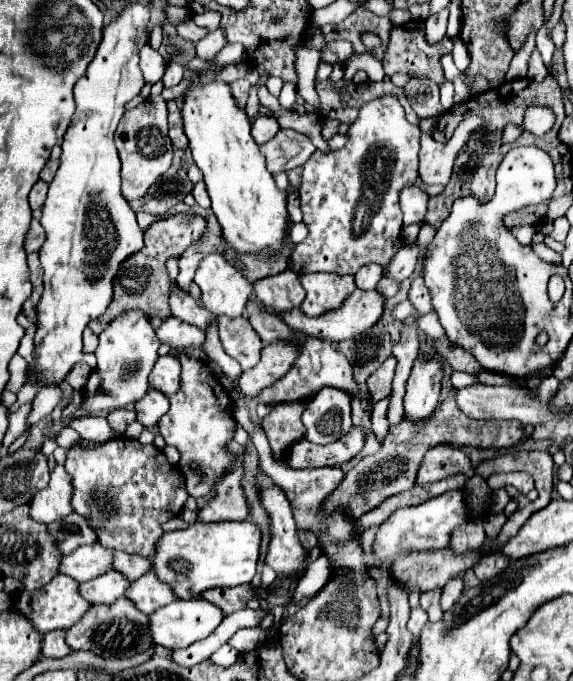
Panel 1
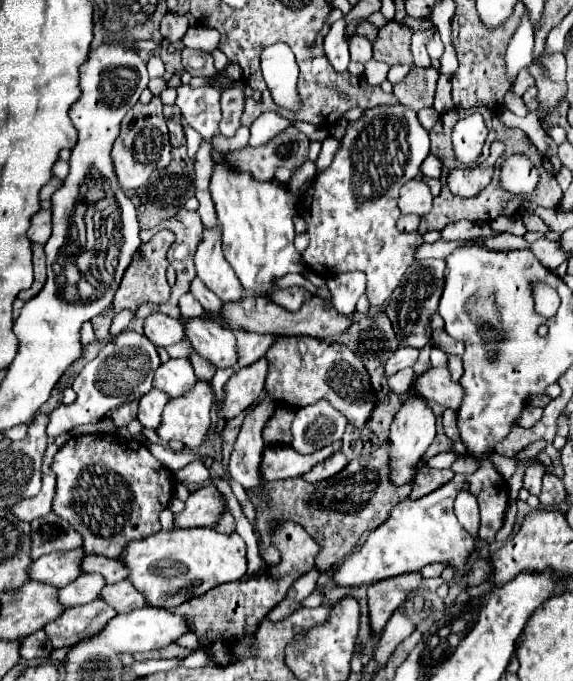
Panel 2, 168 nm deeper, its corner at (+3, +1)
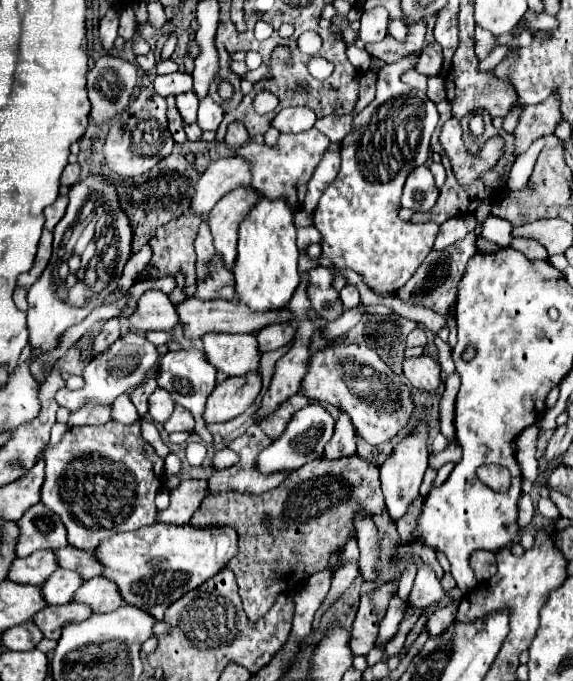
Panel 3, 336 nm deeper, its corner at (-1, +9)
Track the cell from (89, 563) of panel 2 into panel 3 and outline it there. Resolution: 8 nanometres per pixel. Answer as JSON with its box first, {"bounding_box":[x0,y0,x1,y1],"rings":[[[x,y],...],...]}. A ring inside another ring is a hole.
{"bounding_box":[55,546,103,580],"rings":[[[65,546],[61,550],[55,550],[59,566],[61,568],[69,568],[79,572],[85,580],[101,576],[103,574],[103,566],[101,562],[97,562],[97,558],[91,552],[85,550],[77,550],[75,546]]]}

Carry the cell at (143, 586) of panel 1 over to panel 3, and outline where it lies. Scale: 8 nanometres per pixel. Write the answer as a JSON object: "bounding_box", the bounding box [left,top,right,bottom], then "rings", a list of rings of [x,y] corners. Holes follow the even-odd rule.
{"bounding_box":[73,576,125,612],"rings":[[[105,576],[87,580],[81,590],[77,590],[73,600],[89,604],[93,612],[113,612],[125,604],[121,594],[117,594],[117,586],[113,586],[113,582],[109,582]]]}

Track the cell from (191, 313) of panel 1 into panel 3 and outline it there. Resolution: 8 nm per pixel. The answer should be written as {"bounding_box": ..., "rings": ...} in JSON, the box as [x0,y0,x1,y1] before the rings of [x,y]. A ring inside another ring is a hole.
{"bounding_box":[205,334,259,376],"rings":[[[205,334],[207,360],[223,374],[241,376],[259,368],[259,348],[253,334]]]}

